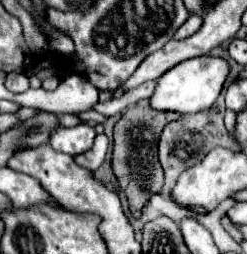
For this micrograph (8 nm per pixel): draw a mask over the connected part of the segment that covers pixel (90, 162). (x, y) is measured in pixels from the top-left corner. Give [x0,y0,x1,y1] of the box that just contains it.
[75,134,109,170]

